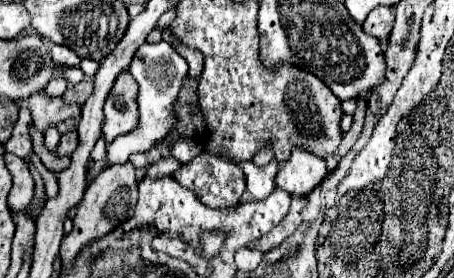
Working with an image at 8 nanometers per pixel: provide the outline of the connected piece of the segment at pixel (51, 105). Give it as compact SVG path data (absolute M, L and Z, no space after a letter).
M36 92L28 98L28 110L32 112L32 124L38 132L46 132L48 126L58 126L70 116L78 116L78 106L66 106L62 98L48 98L46 92Z

